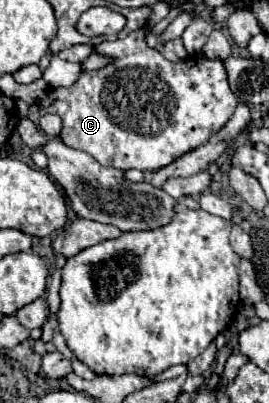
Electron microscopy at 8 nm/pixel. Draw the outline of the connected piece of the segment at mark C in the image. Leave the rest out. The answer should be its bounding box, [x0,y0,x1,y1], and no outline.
[39,29,237,171]

